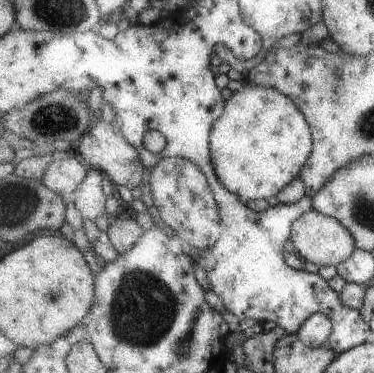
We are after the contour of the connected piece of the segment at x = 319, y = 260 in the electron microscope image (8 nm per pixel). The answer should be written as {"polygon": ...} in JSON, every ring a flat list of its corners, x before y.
{"polygon":[[315,209,297,219,292,229,291,240,298,256,319,268,337,267,340,263,346,262,357,250,353,234,337,218,327,216]]}

